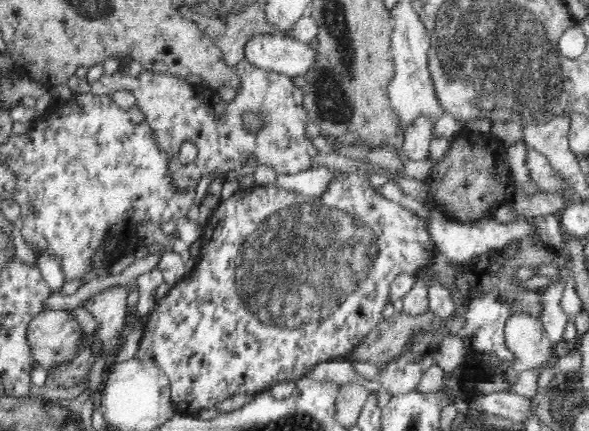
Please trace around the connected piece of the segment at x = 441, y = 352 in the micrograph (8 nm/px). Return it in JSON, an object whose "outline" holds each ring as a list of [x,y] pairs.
{"outline":[[[451,334],[441,342],[438,346],[431,347],[431,354],[434,358],[434,364],[441,367],[445,374],[445,380],[449,378],[449,374],[458,368],[463,367],[463,362],[468,358],[469,354],[464,348],[463,340]]]}

